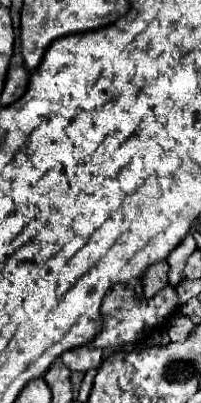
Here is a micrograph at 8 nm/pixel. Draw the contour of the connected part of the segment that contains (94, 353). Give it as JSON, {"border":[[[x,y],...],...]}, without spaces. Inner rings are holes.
{"border":[[[74,348],[66,354],[62,354],[62,362],[70,368],[70,370],[78,370],[78,372],[88,372],[88,370],[96,370],[100,368],[102,362],[102,350],[100,348]]]}

